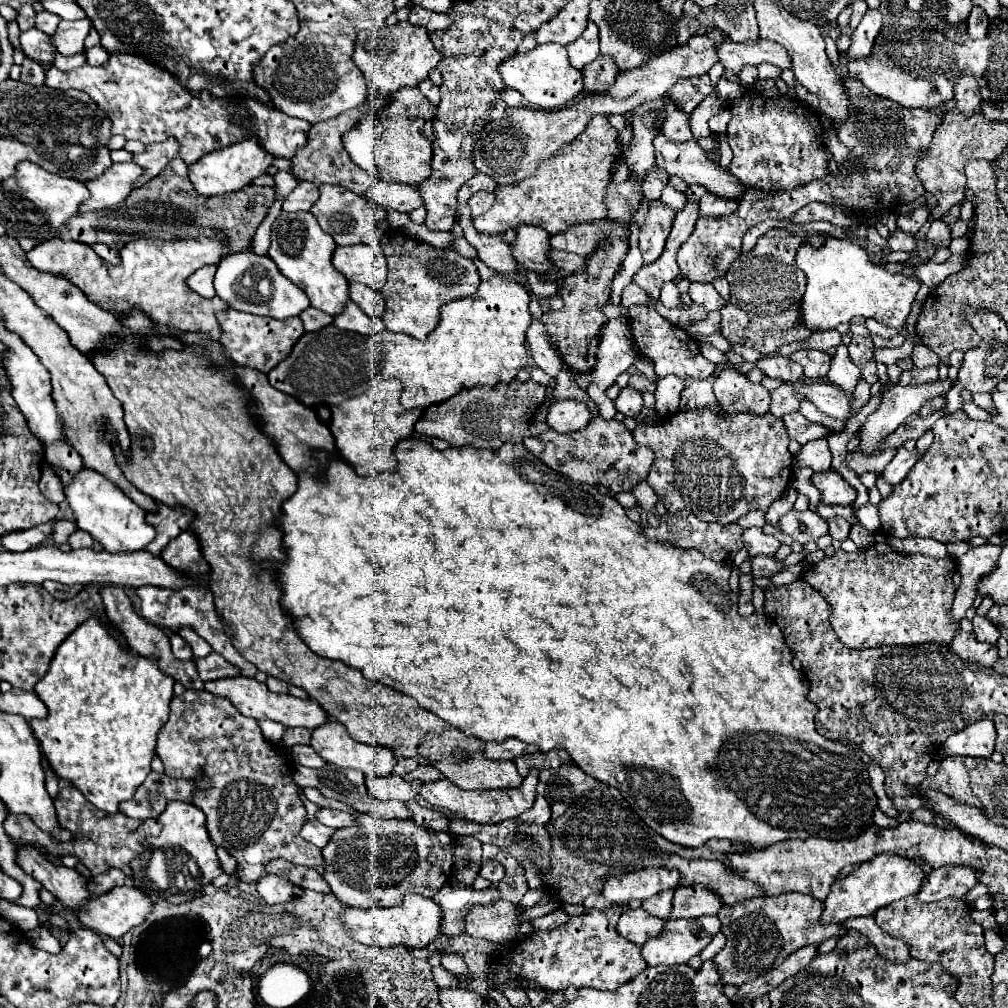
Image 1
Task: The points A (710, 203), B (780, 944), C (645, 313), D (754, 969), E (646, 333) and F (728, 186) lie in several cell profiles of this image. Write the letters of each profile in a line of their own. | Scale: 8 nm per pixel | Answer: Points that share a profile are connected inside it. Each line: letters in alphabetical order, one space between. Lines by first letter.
A
B D
C E
F

